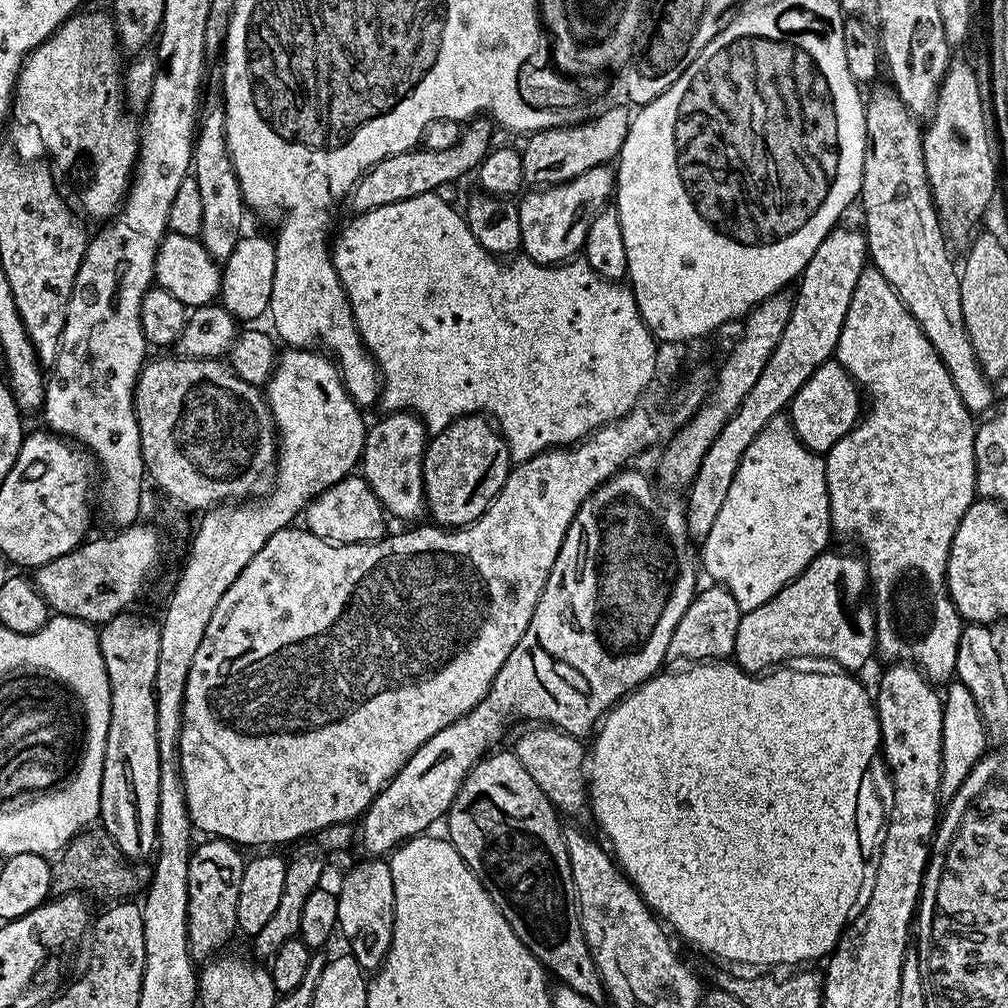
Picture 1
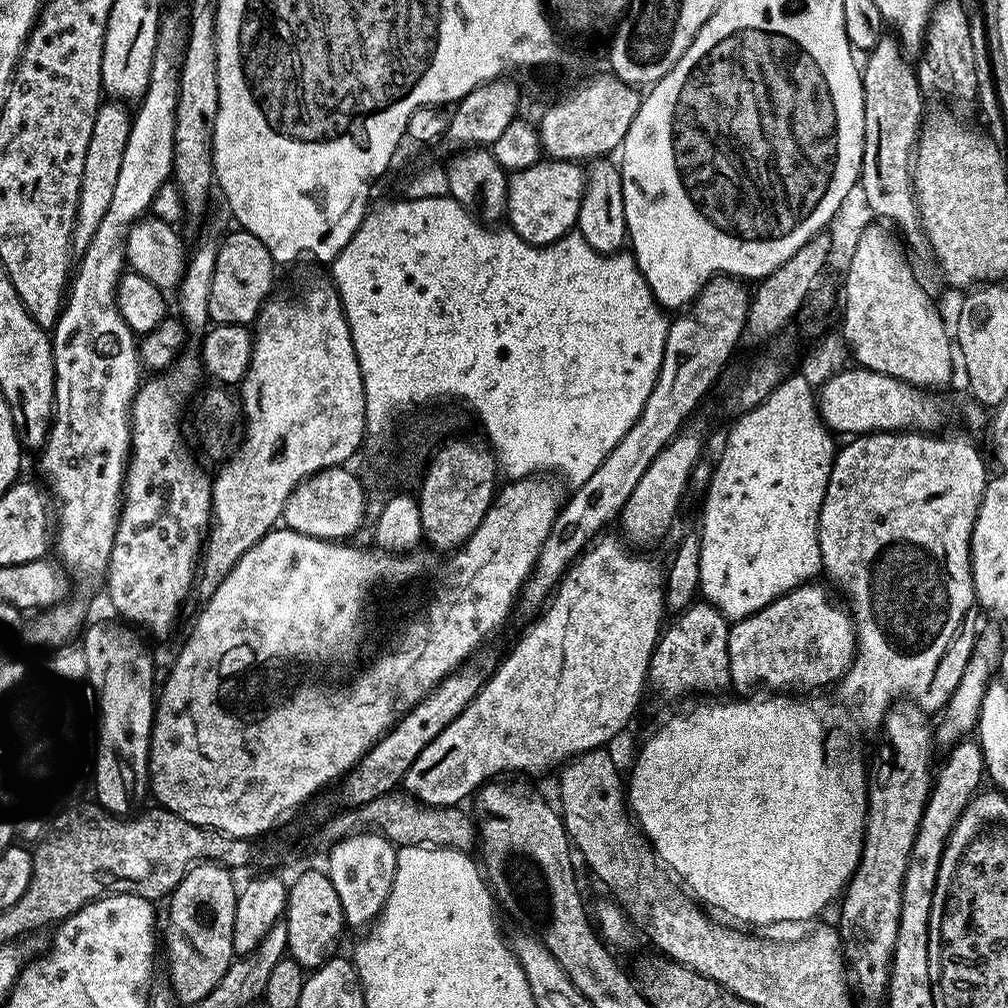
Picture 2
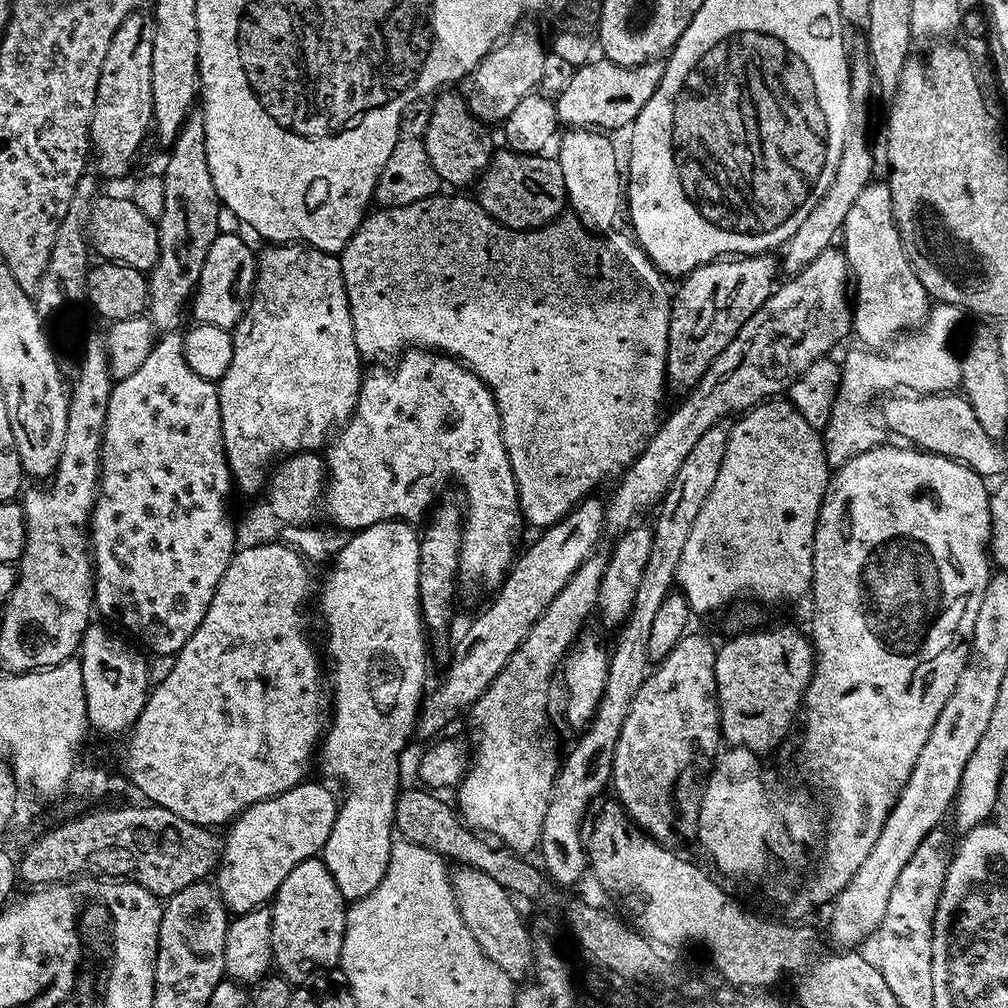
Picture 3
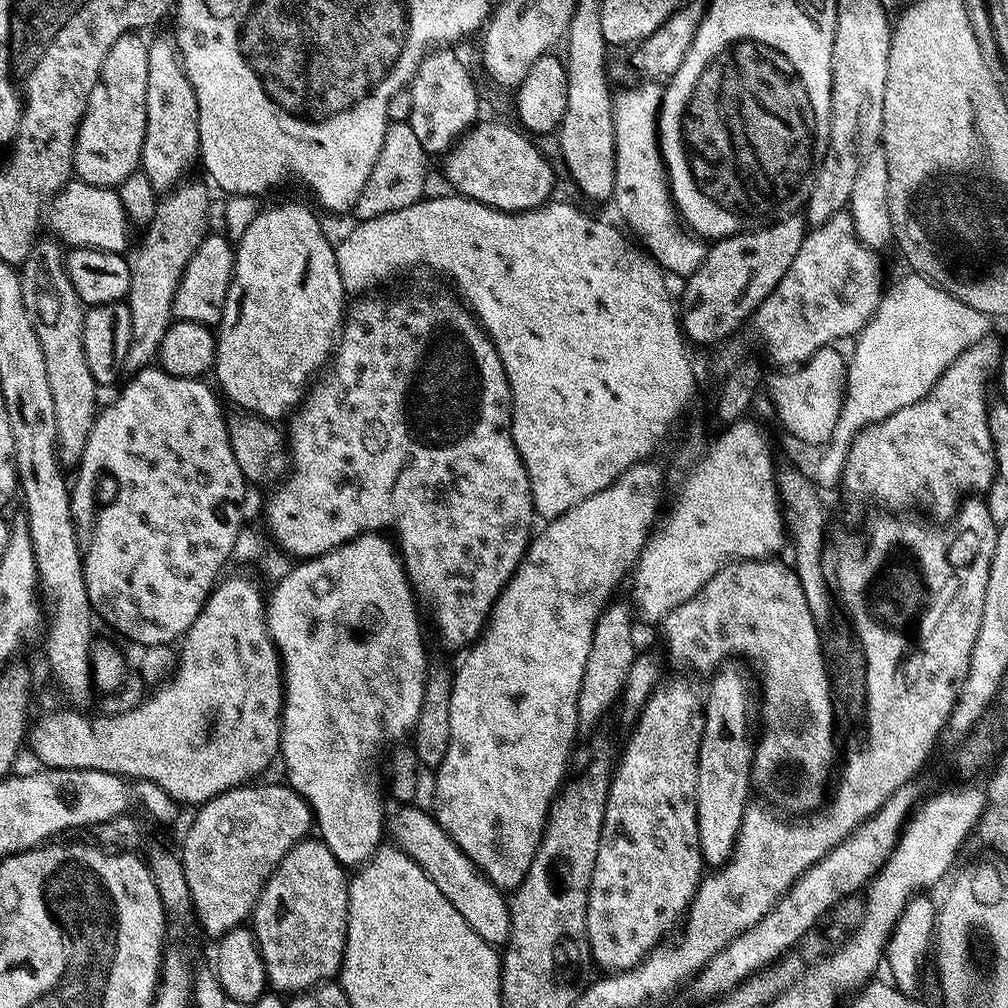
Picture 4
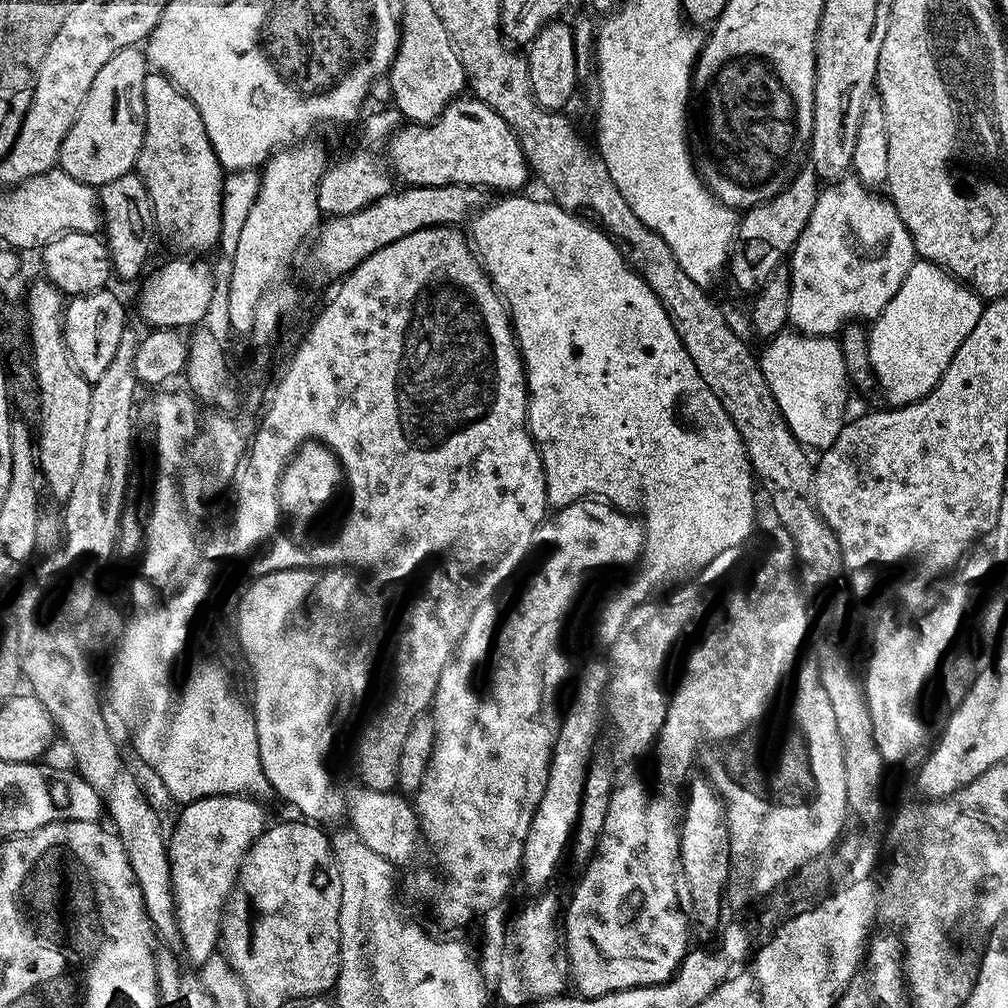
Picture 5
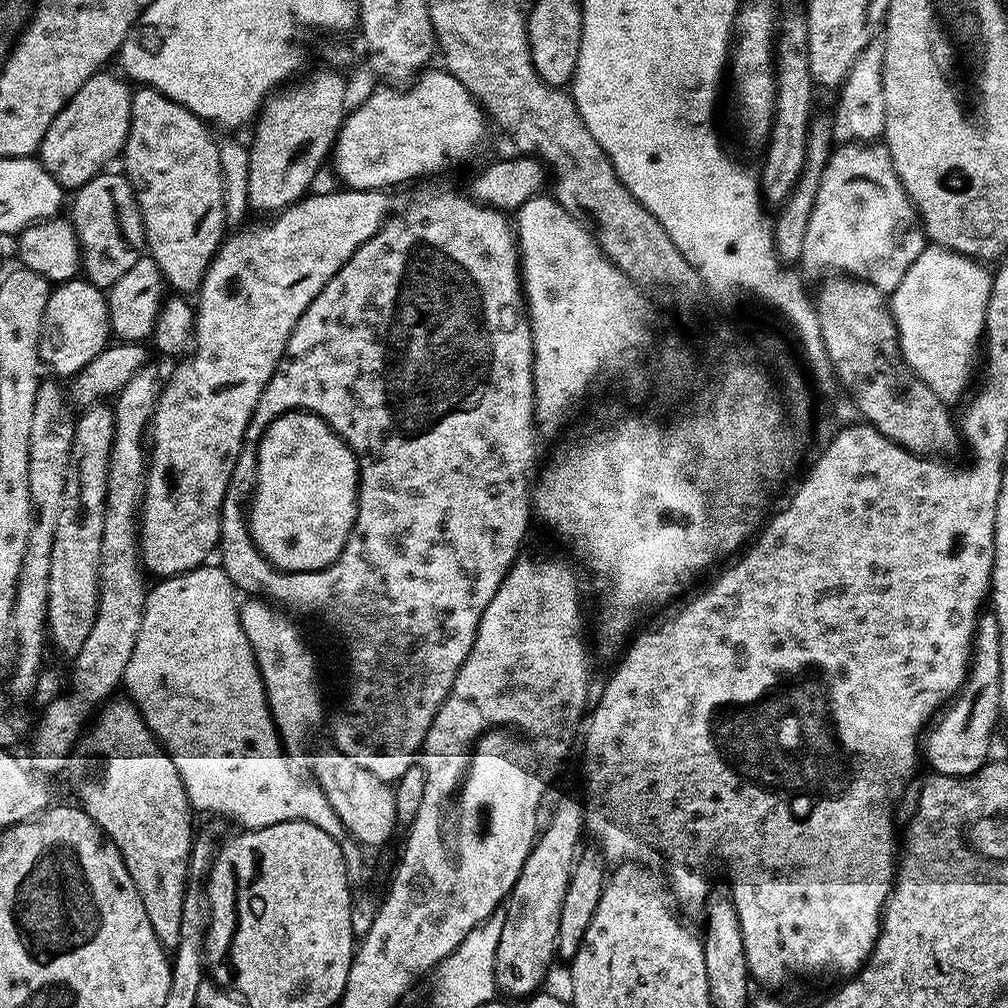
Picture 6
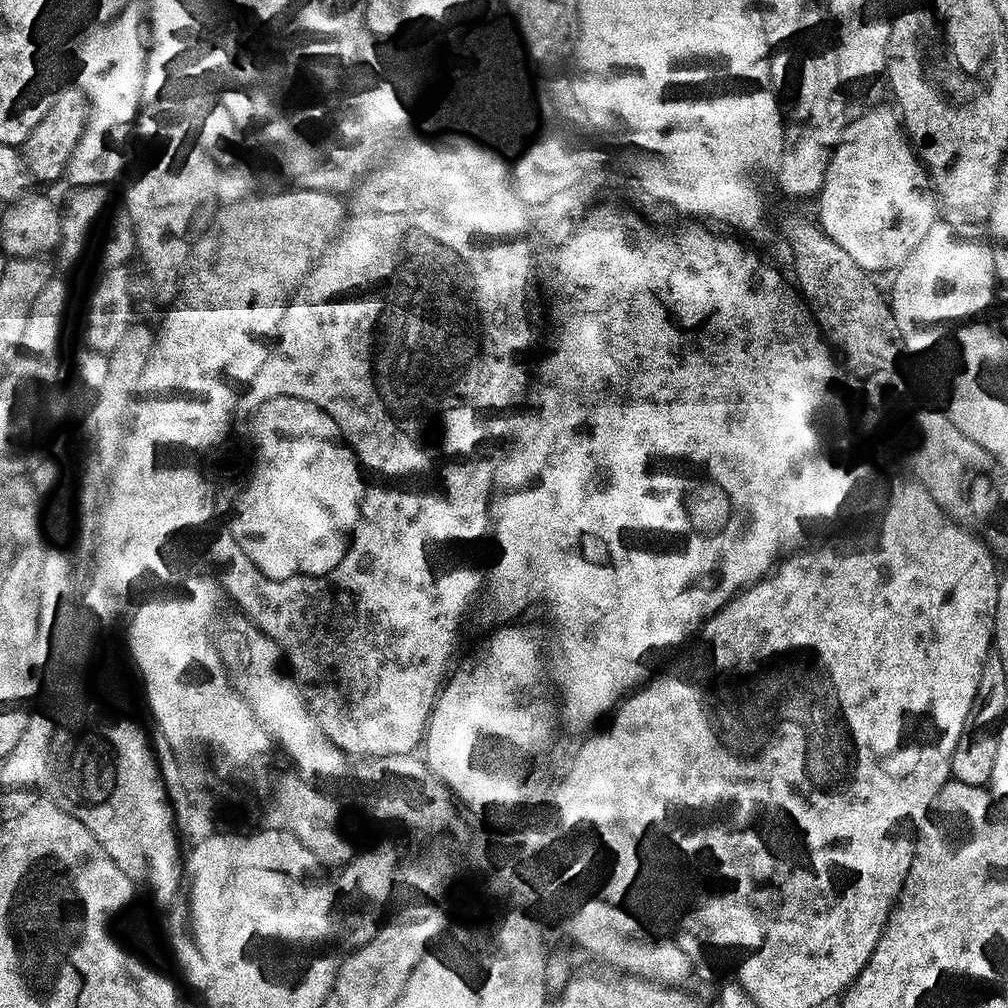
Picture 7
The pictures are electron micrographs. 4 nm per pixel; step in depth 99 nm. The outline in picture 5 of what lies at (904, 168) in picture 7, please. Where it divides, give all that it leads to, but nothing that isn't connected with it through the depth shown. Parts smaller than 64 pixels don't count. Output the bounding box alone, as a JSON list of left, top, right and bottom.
[788,175,918,336]

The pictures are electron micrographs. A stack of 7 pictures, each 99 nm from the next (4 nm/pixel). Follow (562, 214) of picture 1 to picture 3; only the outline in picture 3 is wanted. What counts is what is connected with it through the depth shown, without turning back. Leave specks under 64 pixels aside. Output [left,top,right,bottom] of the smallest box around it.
[474,151,568,230]

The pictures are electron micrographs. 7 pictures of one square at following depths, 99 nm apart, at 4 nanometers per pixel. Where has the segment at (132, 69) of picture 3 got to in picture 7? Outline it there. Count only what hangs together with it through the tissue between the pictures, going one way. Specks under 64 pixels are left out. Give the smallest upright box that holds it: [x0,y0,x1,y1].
[22,86,88,184]

